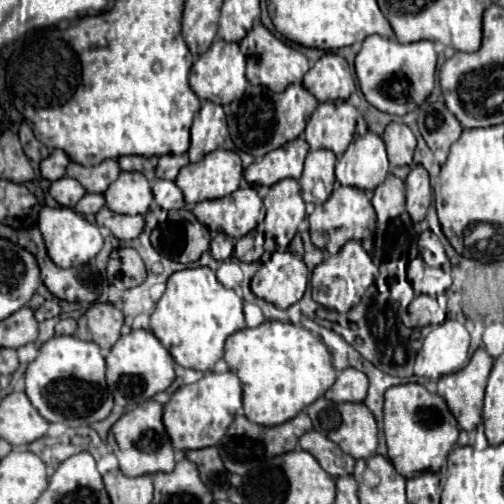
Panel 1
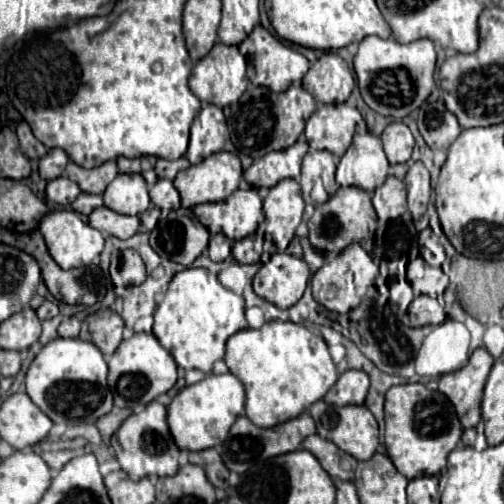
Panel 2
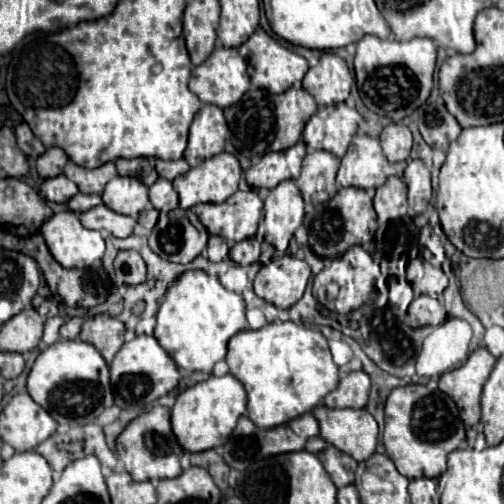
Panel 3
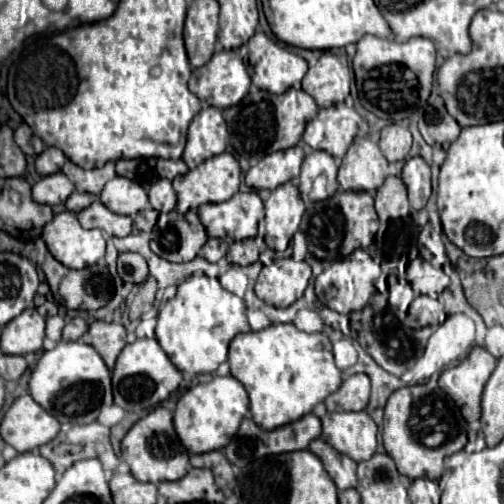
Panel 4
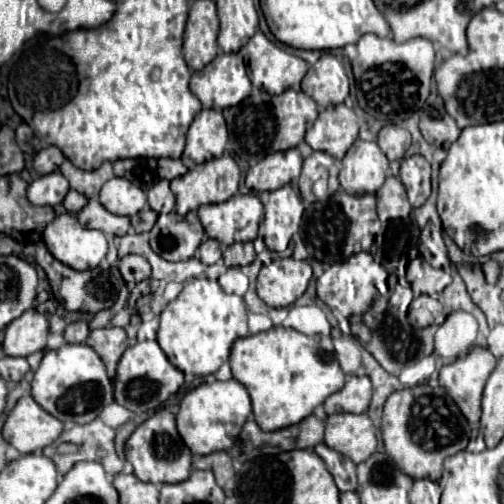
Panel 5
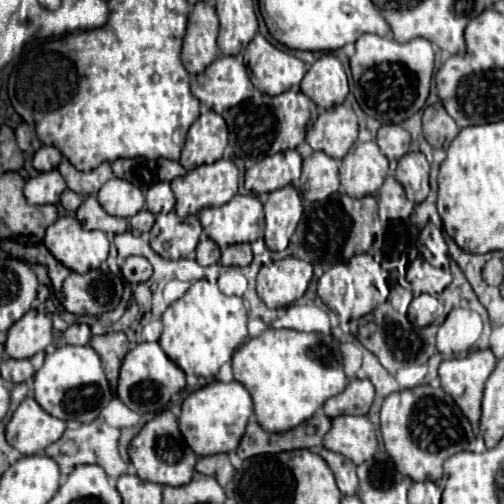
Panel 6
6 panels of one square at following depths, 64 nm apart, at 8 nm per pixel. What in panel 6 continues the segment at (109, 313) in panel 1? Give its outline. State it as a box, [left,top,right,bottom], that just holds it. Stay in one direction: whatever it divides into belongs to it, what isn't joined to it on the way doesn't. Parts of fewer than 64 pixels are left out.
[90,332,130,394]

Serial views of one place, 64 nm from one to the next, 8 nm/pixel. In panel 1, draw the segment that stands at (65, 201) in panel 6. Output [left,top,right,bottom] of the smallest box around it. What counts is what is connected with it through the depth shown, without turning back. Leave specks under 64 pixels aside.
[76,194,104,216]

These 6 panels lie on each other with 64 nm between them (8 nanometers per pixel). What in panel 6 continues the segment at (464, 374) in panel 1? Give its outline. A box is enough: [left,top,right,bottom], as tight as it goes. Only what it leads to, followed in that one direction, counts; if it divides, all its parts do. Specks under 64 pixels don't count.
[438,350,496,426]

